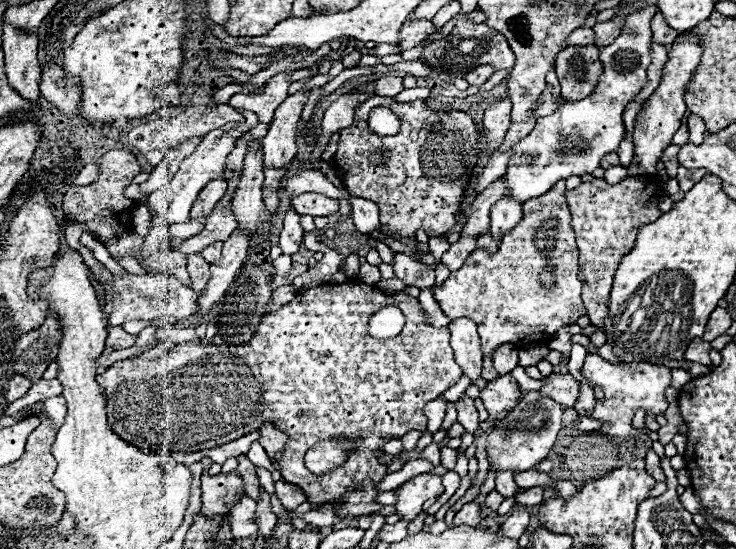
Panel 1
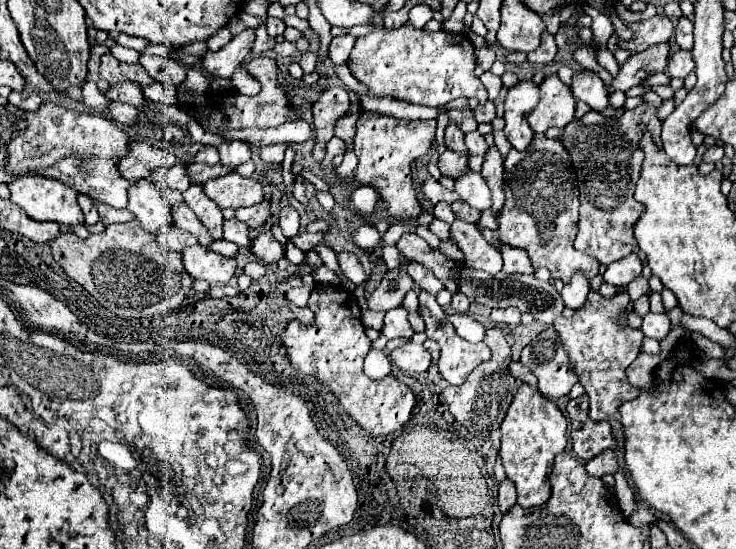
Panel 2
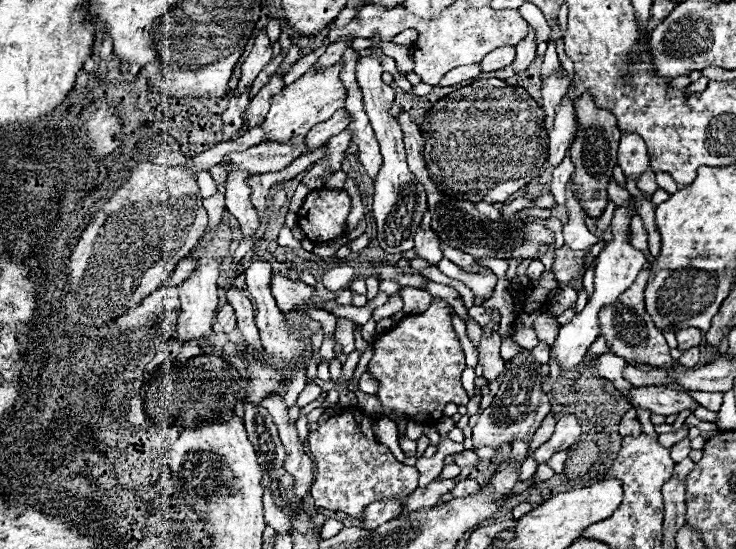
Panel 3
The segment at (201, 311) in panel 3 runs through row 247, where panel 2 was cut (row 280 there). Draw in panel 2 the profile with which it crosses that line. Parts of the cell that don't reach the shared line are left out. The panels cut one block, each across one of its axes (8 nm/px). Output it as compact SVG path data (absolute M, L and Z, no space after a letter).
M190 246L184 252L184 268L188 270L188 274L192 274L194 280L206 280L210 284L228 284L230 278L236 272L236 260L234 258L226 258L222 254L216 254L212 250L208 250L206 246Z

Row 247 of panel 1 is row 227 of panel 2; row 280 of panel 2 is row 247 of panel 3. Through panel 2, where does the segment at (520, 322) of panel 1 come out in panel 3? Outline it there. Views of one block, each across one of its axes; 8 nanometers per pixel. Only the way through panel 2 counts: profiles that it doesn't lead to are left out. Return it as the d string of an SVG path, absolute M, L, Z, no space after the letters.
M562 246L554 252L554 274L562 284L570 284L570 278L580 276L584 272L584 254L586 250L572 252L568 246Z

